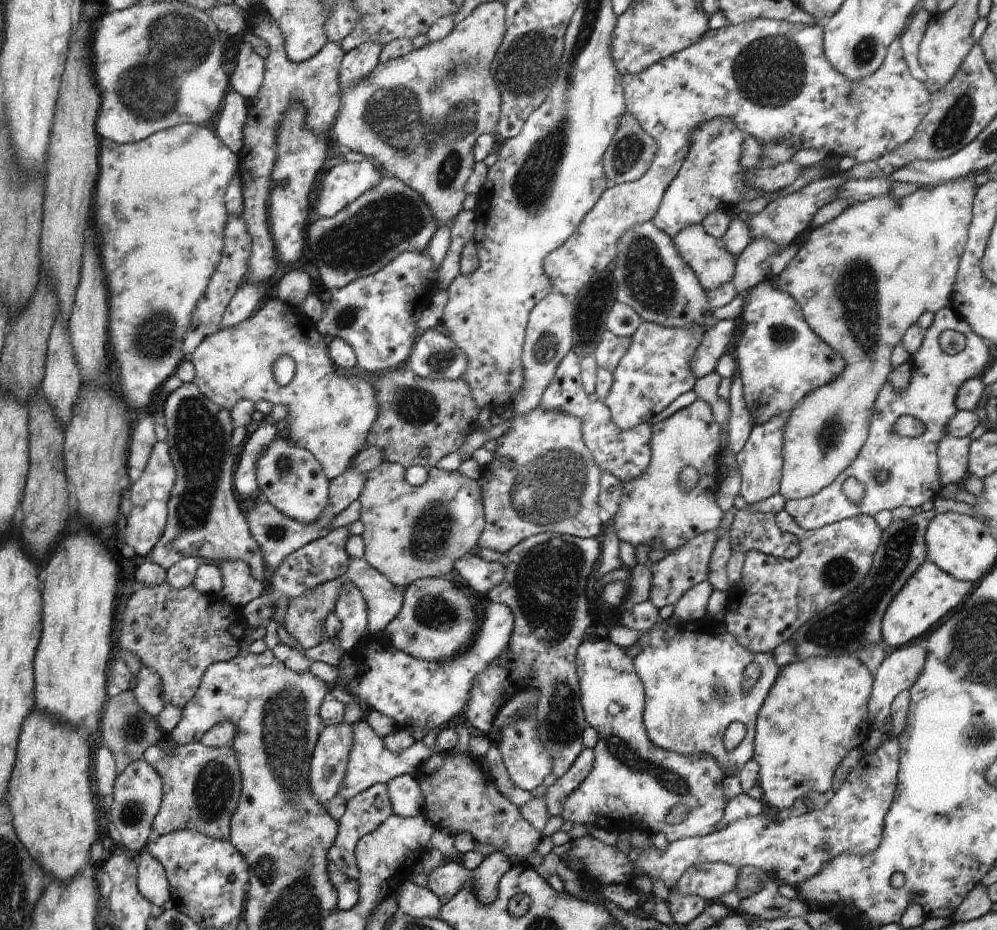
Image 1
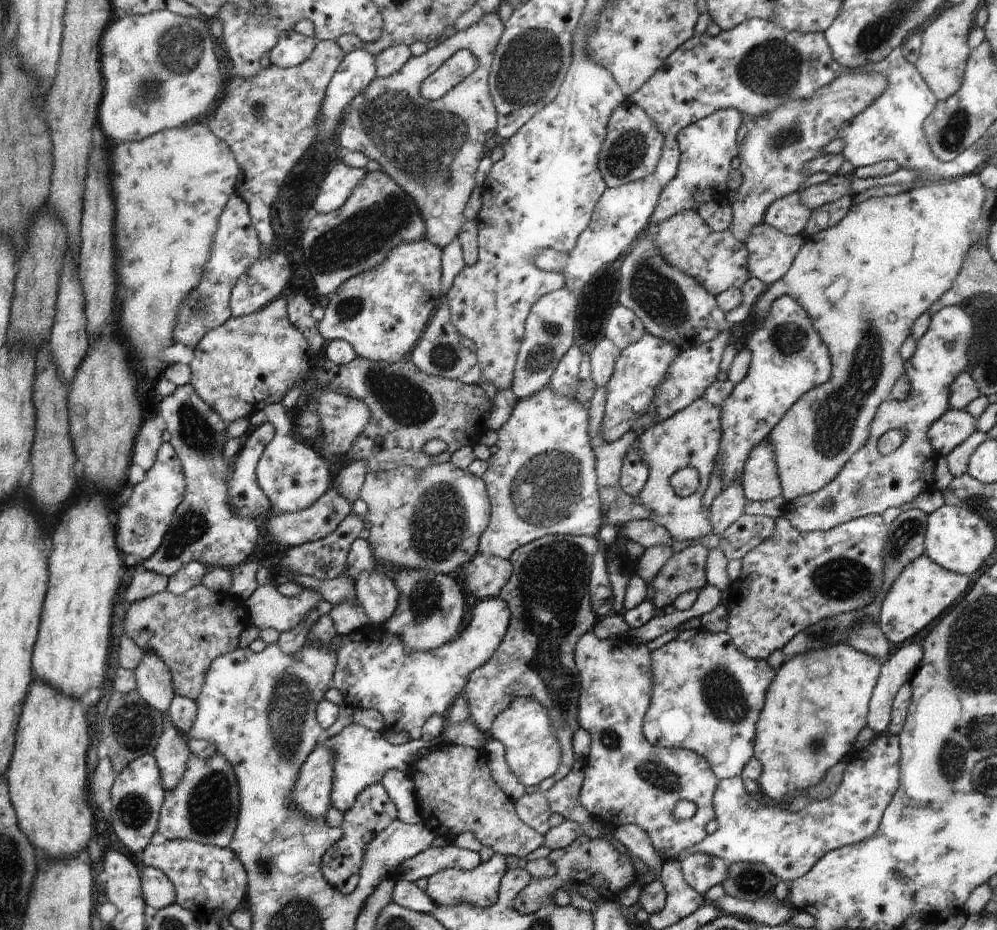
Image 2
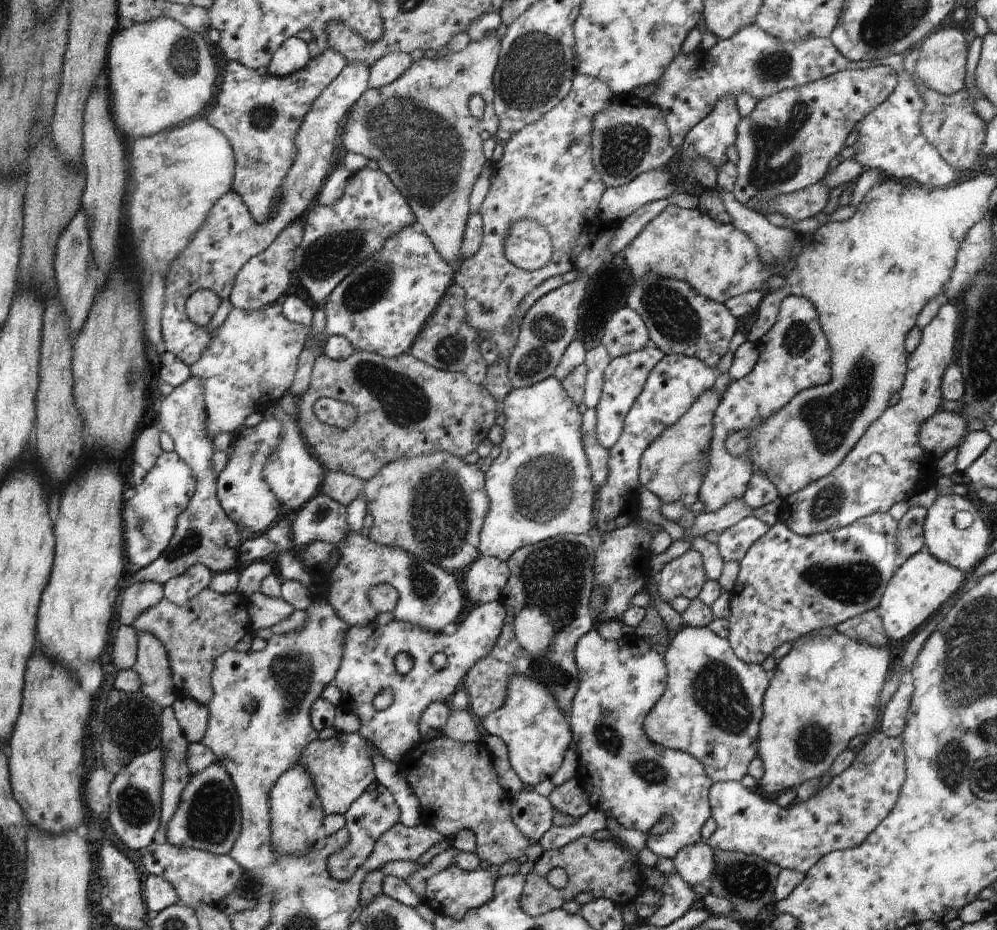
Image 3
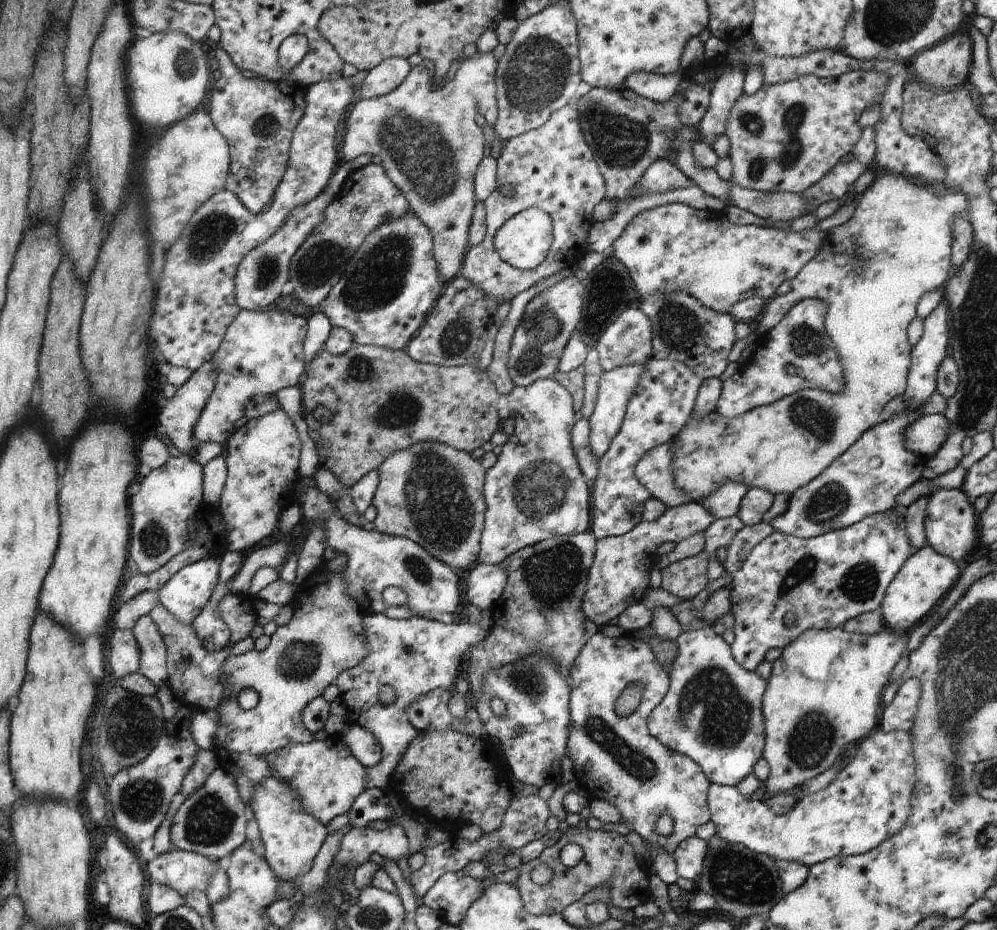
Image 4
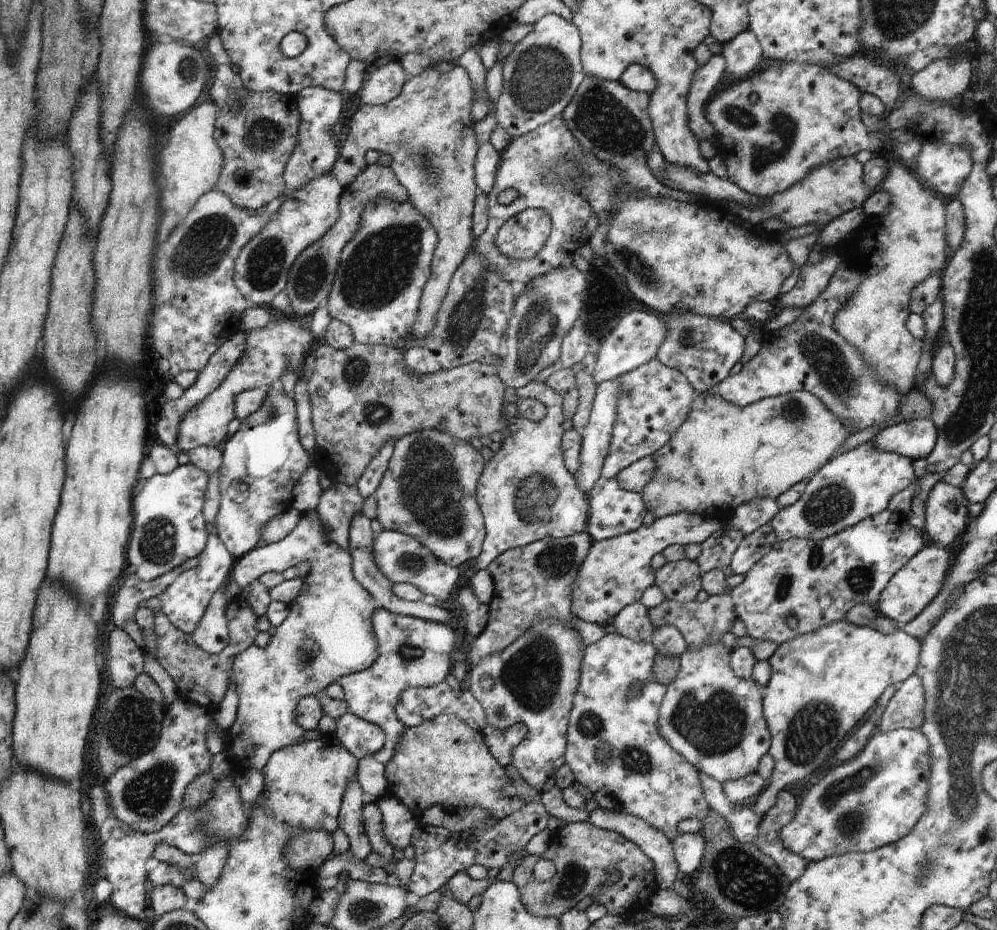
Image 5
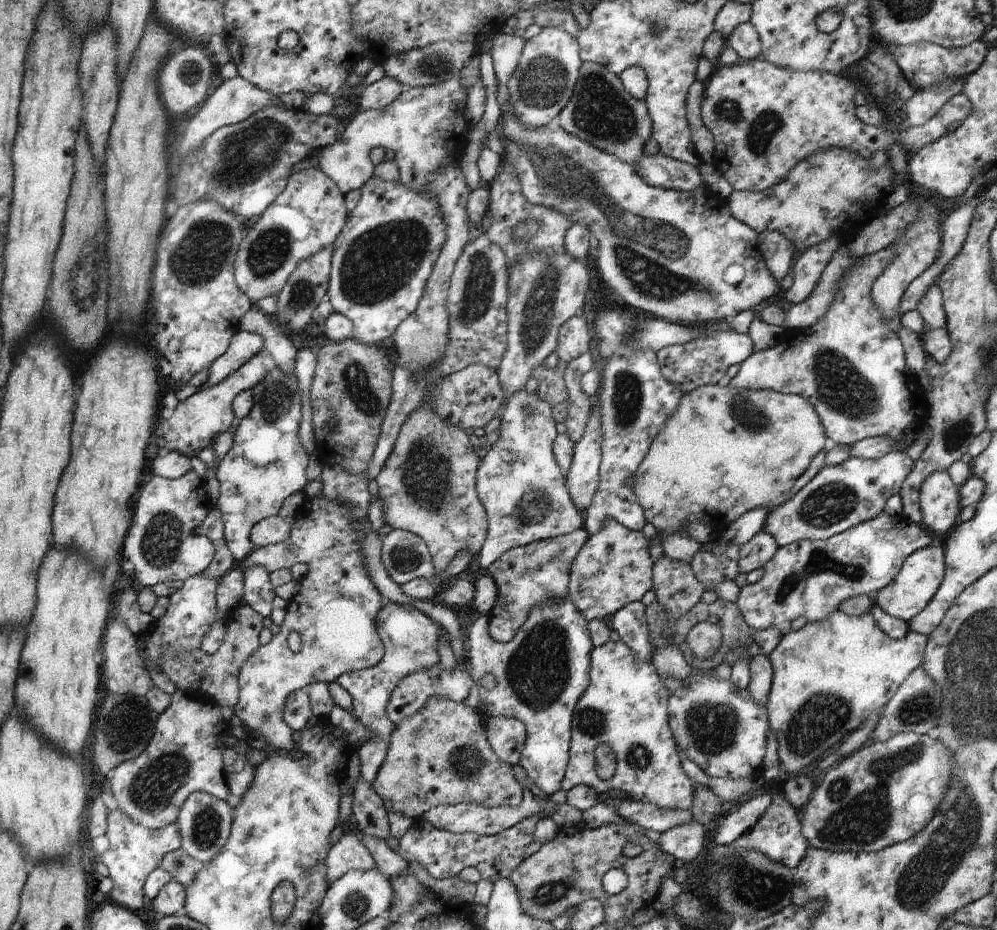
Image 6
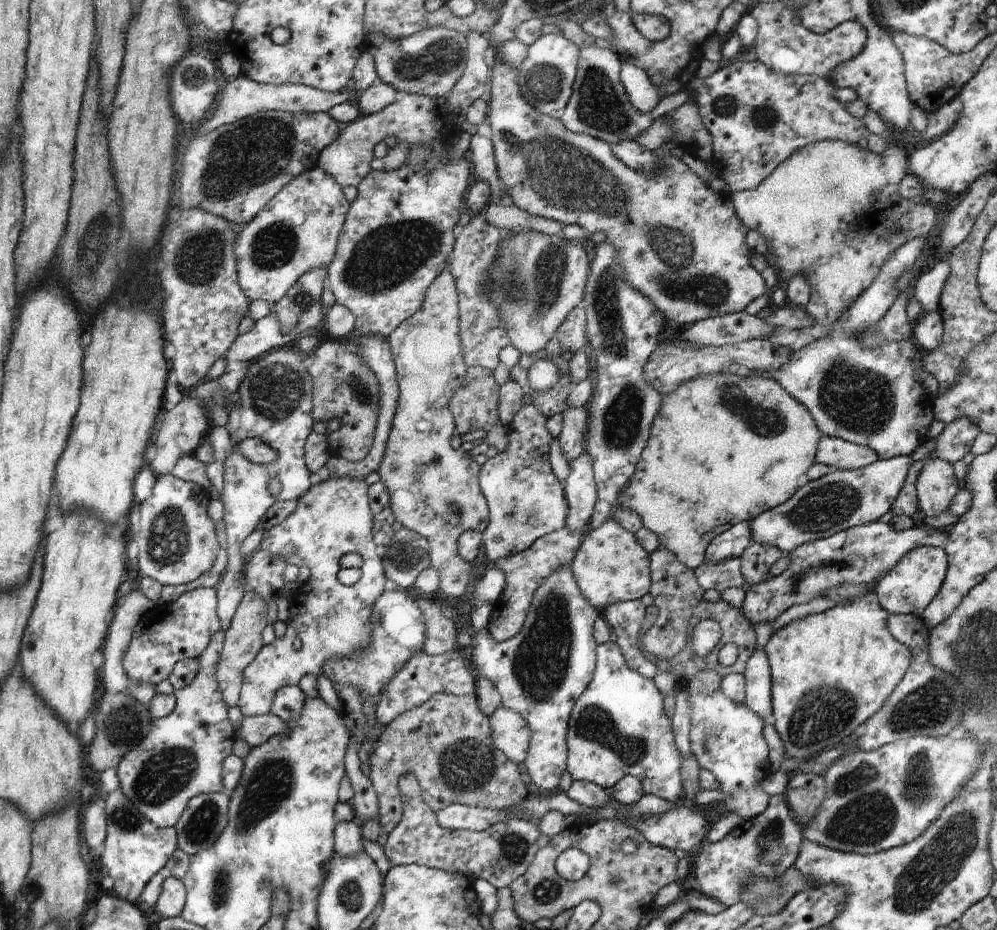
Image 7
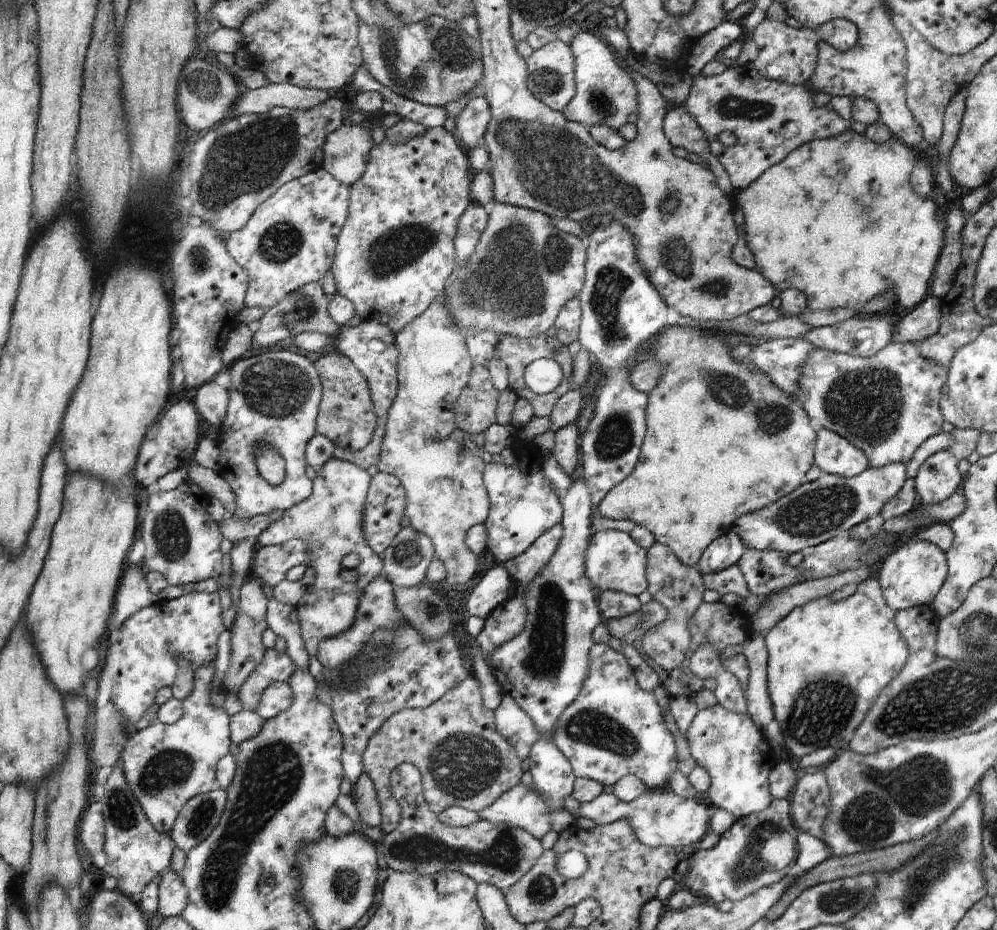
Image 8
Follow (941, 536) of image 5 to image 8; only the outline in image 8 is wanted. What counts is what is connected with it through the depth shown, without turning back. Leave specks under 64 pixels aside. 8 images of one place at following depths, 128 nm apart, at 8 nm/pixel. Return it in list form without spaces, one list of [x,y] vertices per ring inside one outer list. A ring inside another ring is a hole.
[[[948,450],[936,452],[921,463],[914,478],[919,503],[934,506],[960,491],[964,476],[957,464],[956,456]]]

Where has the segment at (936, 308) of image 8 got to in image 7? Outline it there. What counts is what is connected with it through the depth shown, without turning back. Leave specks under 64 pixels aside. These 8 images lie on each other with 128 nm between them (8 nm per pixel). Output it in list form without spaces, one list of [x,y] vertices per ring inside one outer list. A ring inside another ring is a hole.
[[[936,310],[936,312],[920,312],[918,320],[911,327],[910,338],[920,350],[934,350],[934,348],[940,346],[944,329],[939,310]]]

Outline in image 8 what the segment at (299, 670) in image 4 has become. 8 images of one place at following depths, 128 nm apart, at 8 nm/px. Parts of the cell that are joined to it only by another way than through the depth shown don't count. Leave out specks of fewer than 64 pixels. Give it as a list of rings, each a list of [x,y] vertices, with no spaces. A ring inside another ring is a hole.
[[[332,458],[320,470],[317,470],[316,478],[313,480],[313,494],[303,502],[295,505],[293,508],[284,511],[284,515],[276,523],[270,524],[264,532],[257,537],[258,546],[266,547],[269,545],[282,545],[288,540],[299,539],[307,542],[308,562],[307,568],[312,568],[316,572],[316,581],[307,586],[302,600],[296,604],[298,614],[298,624],[300,624],[300,634],[306,646],[309,656],[317,656],[318,642],[330,636],[340,636],[346,630],[352,628],[354,620],[357,620],[358,604],[364,588],[378,576],[383,575],[383,564],[381,555],[374,554],[372,548],[366,543],[363,534],[363,517],[365,512],[365,501],[370,487],[371,476],[366,469],[359,468],[356,464],[349,461],[340,461]],[[348,554],[357,554],[360,563],[354,567],[357,574],[357,580],[346,582],[341,574],[345,568],[342,566],[342,559]],[[266,649],[264,660],[260,666],[244,681],[237,694],[244,711],[256,711],[262,692],[276,682],[288,682],[294,672],[294,661],[288,653],[277,652],[276,649]]]

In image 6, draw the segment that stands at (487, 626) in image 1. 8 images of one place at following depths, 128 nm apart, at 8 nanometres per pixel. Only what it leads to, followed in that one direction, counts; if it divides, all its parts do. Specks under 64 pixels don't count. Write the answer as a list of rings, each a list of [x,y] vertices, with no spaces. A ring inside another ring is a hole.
[[[388,602],[384,608],[380,608],[376,616],[376,632],[378,632],[384,656],[376,666],[364,668],[360,671],[346,672],[336,678],[342,688],[347,690],[352,697],[354,714],[360,722],[372,732],[370,740],[366,740],[357,753],[360,759],[360,774],[366,784],[372,784],[380,766],[386,758],[390,734],[394,732],[396,724],[388,720],[386,706],[392,694],[393,688],[404,676],[410,676],[414,672],[420,672],[424,668],[434,668],[441,662],[438,654],[438,644],[443,636],[441,626],[428,618],[424,612],[414,608],[412,604],[392,604]]]

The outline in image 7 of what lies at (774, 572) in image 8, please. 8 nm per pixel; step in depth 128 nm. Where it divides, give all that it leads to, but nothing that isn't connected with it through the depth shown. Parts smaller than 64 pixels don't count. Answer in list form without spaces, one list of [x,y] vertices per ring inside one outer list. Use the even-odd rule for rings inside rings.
[[[752,543],[740,557],[742,560],[741,573],[750,586],[769,581],[769,571],[780,557],[784,555],[781,550],[768,546],[768,544]]]

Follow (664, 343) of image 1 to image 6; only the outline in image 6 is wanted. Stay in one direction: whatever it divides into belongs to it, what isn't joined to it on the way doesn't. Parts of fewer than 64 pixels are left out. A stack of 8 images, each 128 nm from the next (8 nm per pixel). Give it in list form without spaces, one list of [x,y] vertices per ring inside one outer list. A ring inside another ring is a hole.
[[[594,399],[582,440],[575,444],[575,451],[566,476],[568,492],[574,506],[584,516],[592,504],[599,483],[599,466],[602,460],[602,428],[600,428],[600,406]]]

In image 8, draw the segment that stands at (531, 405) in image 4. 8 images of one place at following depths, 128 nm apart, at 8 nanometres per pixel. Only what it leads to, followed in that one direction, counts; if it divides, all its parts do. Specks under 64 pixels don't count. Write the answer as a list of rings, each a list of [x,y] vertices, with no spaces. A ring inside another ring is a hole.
[[[517,436],[514,450],[517,454],[515,467],[491,462],[485,464],[483,471],[484,489],[490,504],[489,516],[484,525],[487,531],[486,545],[499,564],[526,552],[542,534],[561,522],[563,515],[561,499],[541,468],[545,455],[538,452],[532,442],[518,439]]]

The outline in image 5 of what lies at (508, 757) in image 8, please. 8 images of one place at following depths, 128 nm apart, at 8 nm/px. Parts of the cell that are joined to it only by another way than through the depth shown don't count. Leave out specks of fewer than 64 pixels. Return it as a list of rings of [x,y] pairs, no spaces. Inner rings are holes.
[[[440,714],[432,720],[424,720],[422,724],[415,727],[406,727],[404,734],[400,736],[400,742],[396,744],[396,752],[392,760],[386,764],[384,776],[388,782],[387,794],[400,799],[400,802],[411,811],[432,807],[440,807],[448,811],[458,808],[480,808],[490,812],[494,820],[502,820],[512,812],[518,812],[526,804],[514,788],[504,766],[488,750],[481,732],[471,728],[454,714]]]

